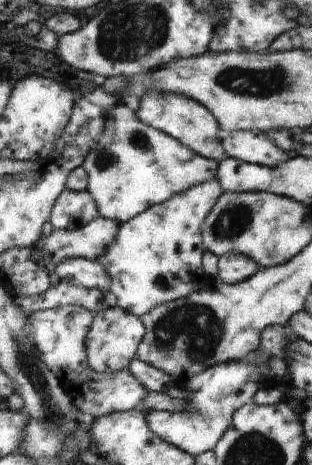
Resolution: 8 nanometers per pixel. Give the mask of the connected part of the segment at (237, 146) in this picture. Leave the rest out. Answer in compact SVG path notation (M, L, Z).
M240 130L223 135L222 144L223 153L228 158L269 168L274 168L292 157L281 150L266 133L254 130Z

